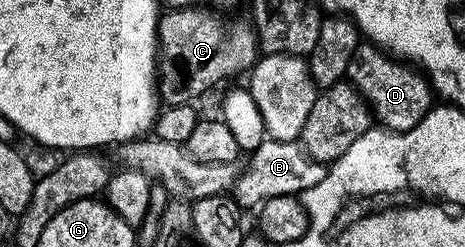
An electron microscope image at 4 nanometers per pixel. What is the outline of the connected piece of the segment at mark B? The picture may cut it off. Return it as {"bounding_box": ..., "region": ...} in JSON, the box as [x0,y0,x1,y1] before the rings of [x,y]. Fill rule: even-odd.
{"bounding_box":[231,139,326,207],"region":[[[266,139],[263,144],[252,150],[249,162],[238,172],[237,182],[231,190],[231,196],[242,207],[260,207],[267,199],[275,195],[304,195],[325,177],[326,162],[316,161],[297,141],[274,141]]]}

